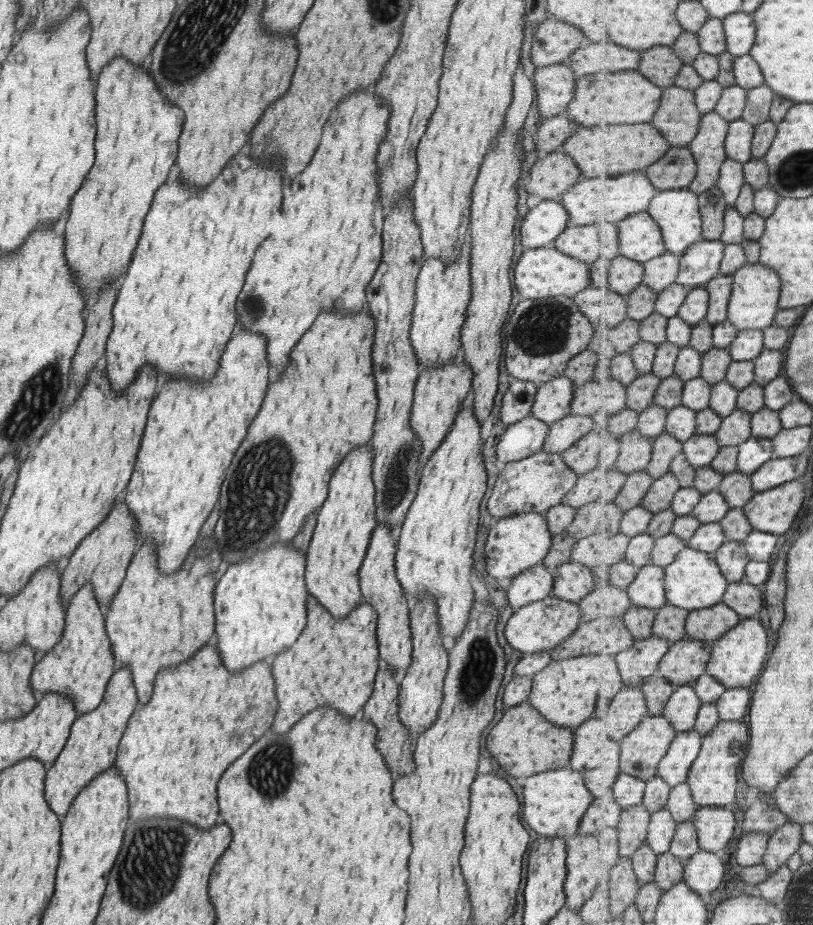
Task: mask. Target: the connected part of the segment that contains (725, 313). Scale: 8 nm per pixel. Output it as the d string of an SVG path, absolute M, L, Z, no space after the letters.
M720 275L706 285L711 292L711 307L708 320L714 324L729 319L730 305L735 289L735 275Z

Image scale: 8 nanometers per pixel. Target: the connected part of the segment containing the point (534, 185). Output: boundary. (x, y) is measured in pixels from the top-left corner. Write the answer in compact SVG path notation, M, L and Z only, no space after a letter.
M560 152L540 155L526 179L524 190L536 198L559 200L564 192L582 178L580 170Z

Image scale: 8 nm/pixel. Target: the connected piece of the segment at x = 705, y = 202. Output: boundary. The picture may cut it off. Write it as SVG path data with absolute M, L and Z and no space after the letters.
M718 184L705 193L699 193L705 218L705 238L722 240L726 230L727 210L731 207L724 189Z

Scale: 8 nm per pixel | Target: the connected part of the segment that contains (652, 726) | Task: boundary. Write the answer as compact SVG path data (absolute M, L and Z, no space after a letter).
M665 714L648 717L621 741L623 772L646 781L661 776L661 764L678 737L679 730Z

